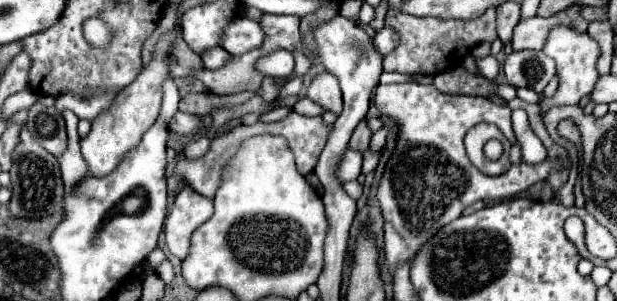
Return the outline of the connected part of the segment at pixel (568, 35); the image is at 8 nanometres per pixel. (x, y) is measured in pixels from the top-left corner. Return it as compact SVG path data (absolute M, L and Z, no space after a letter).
M553 26L549 30L549 36L545 40L543 52L555 60L557 64L557 74L559 74L559 88L555 96L547 102L541 102L541 114L547 114L549 108L561 106L561 104L579 104L579 100L587 94L593 92L593 86L599 78L597 72L597 60L601 56L599 44L587 34L587 32L577 32L569 26Z

